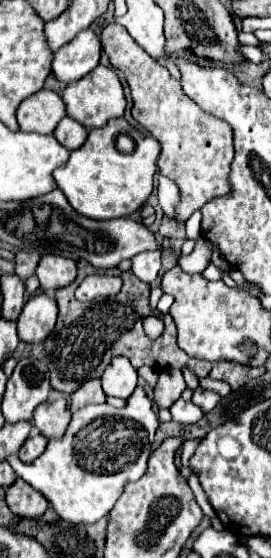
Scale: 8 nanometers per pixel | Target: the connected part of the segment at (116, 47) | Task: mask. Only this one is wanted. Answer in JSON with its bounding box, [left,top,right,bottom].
[101,25,233,221]

